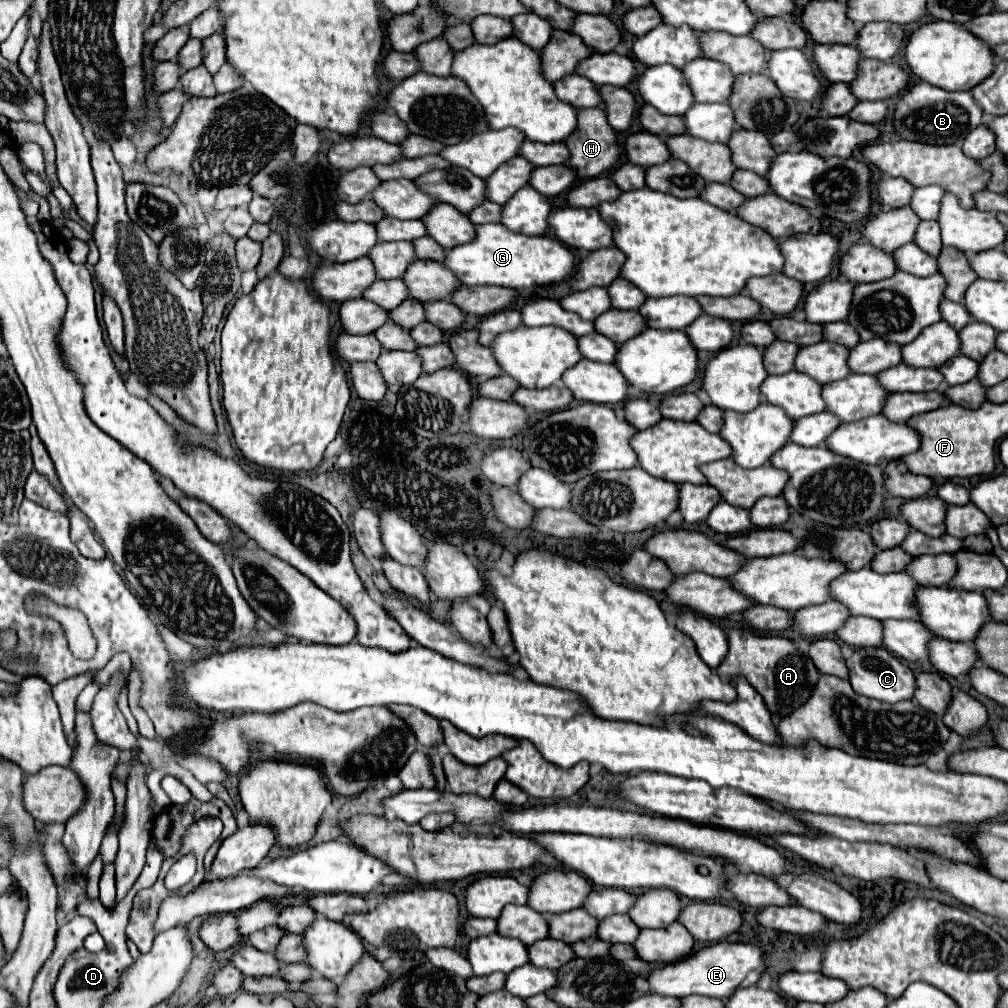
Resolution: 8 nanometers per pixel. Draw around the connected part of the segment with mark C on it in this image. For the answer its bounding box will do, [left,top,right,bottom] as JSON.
[847,648,915,704]

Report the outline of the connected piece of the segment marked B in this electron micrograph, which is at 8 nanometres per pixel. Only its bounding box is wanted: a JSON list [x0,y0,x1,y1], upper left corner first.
[895,82,981,144]

